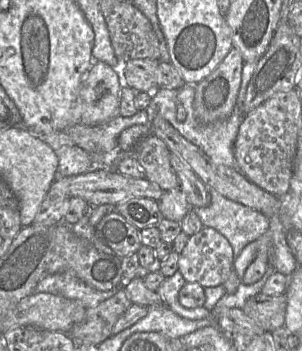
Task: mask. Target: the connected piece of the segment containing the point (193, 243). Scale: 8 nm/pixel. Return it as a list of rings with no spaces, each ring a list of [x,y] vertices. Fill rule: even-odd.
[[[203,227],[189,236],[188,242],[179,254],[178,270],[187,283],[198,283],[202,287],[223,285],[233,269],[233,249],[228,240],[210,227]]]

